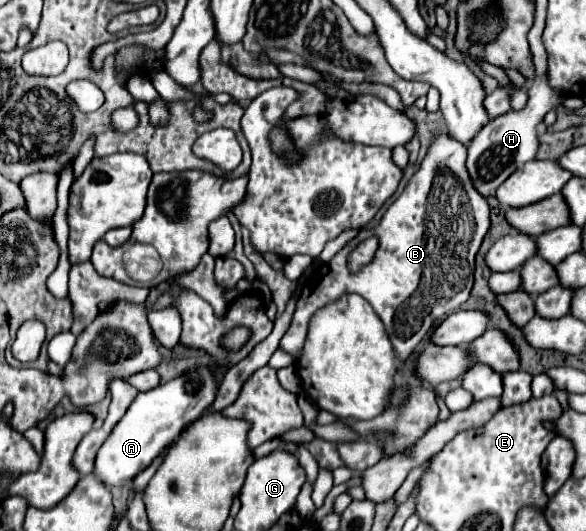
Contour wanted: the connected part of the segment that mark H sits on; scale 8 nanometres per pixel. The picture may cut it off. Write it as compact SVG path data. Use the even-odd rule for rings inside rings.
M536 76L528 88L528 104L526 108L514 112L506 112L494 120L490 120L470 142L468 146L468 158L466 168L470 174L470 180L474 188L488 198L492 192L496 192L498 184L502 184L516 168L526 164L528 160L534 160L538 150L538 138L536 138L536 126L542 122L544 114L554 108L554 104L560 104L562 98L566 98L562 92L554 92L546 84L546 76Z

